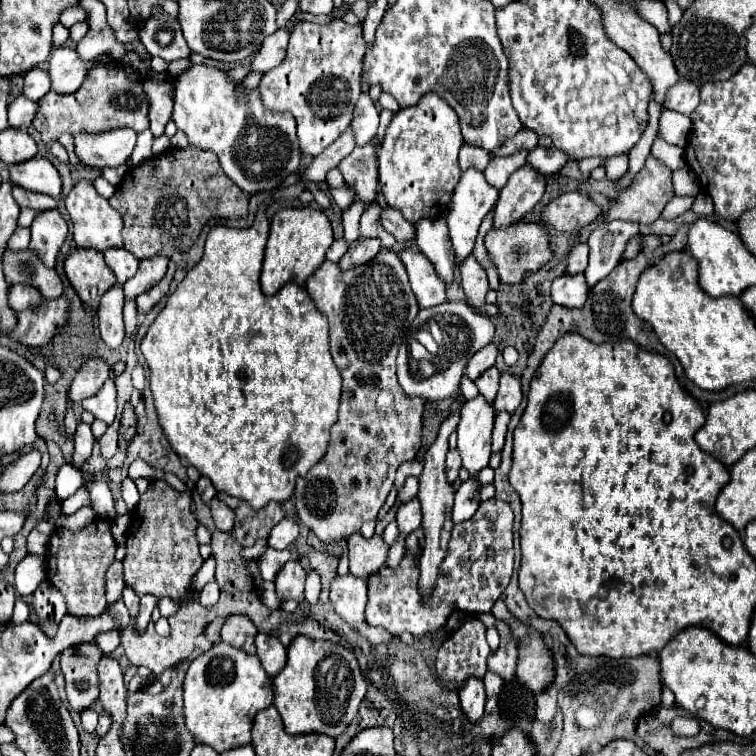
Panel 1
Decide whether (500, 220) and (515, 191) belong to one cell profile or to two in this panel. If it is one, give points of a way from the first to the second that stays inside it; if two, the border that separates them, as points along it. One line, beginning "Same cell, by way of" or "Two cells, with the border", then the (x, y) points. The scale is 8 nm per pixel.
Same cell, by way of (506, 206)

